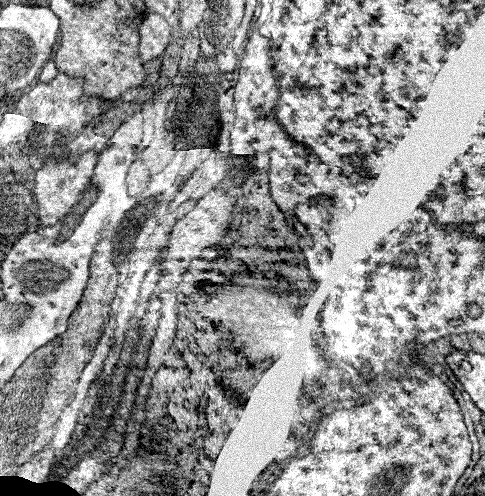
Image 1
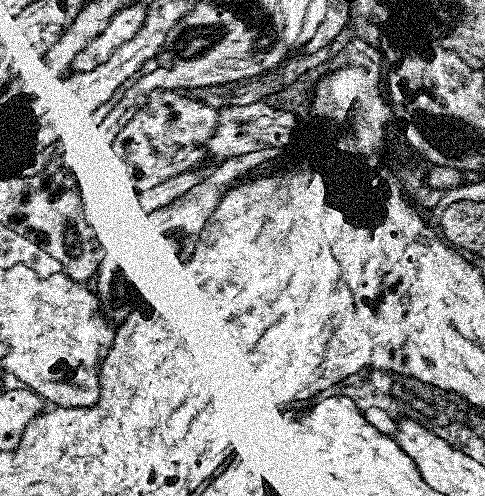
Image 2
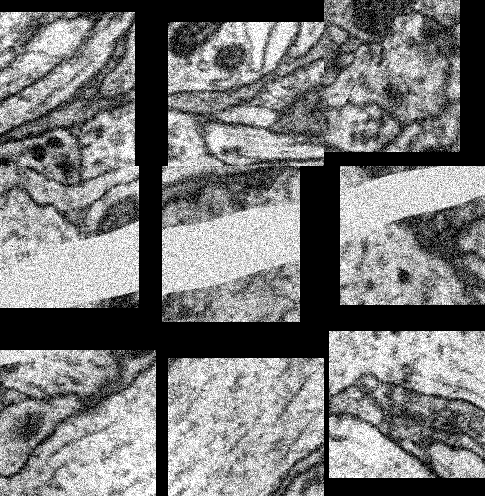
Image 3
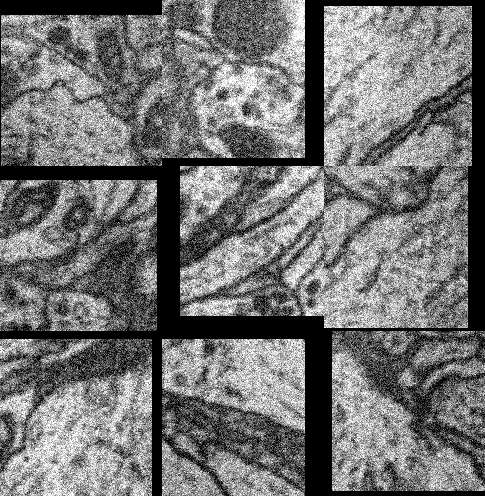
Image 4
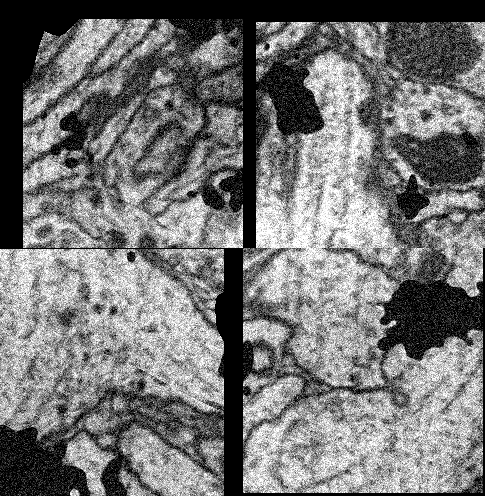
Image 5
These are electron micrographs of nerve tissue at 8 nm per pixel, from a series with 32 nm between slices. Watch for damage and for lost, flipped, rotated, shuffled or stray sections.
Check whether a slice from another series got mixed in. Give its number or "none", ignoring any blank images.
1

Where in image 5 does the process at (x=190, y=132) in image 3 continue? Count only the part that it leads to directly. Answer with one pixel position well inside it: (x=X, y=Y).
(x=171, y=105)

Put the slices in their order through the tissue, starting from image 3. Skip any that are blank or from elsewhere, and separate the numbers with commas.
3, 4, 2, 5

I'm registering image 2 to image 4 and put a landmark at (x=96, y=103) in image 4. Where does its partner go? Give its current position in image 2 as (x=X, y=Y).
(x=59, y=279)

